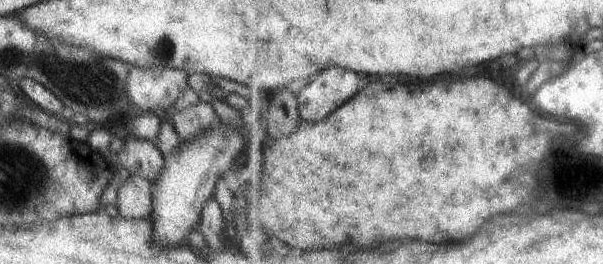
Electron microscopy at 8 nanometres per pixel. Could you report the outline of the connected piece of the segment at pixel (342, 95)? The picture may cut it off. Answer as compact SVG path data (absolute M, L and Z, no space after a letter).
M332 68L324 72L324 76L320 74L298 96L303 120L326 120L332 112L354 99L362 88L360 72Z

